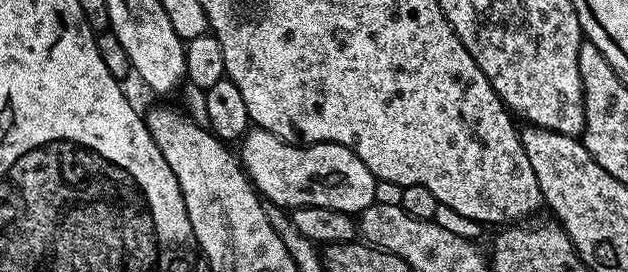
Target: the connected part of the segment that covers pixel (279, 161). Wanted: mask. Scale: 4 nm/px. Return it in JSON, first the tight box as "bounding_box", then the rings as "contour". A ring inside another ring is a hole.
{"bounding_box":[239,129,378,213],"contour":[[[253,129],[240,144],[239,162],[249,182],[270,204],[296,209],[322,207],[336,211],[360,213],[375,202],[378,180],[351,149],[338,143],[287,143],[271,133]]]}

